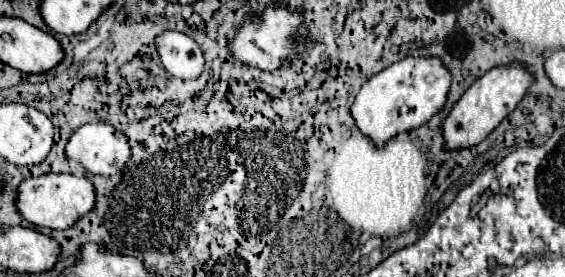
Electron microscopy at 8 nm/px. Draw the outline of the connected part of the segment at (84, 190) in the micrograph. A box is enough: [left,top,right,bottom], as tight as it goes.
[16,173,96,229]

